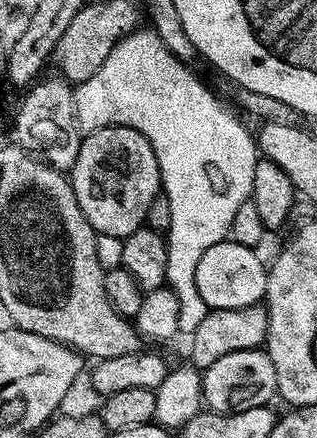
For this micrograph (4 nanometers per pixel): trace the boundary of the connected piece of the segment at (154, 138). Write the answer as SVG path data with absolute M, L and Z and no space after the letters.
M139 29L126 35L108 53L104 65L88 77L88 81L73 88L78 128L89 135L100 128L128 127L136 129L152 145L160 173L164 176L172 205L172 225L168 232L170 274L168 286L180 301L180 332L192 333L207 313L204 297L196 289L196 265L200 257L229 236L230 226L240 205L250 202L252 180L260 158L255 136L186 68L187 64L174 56L152 29Z

